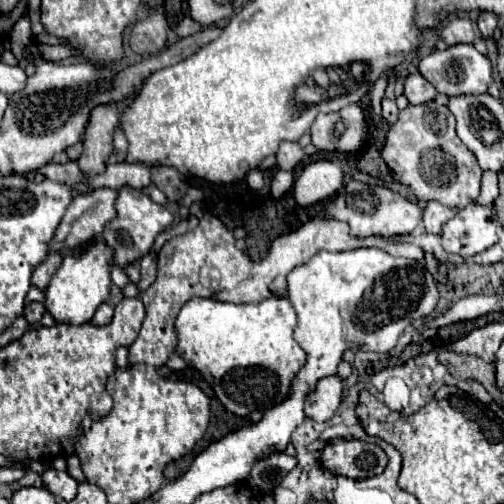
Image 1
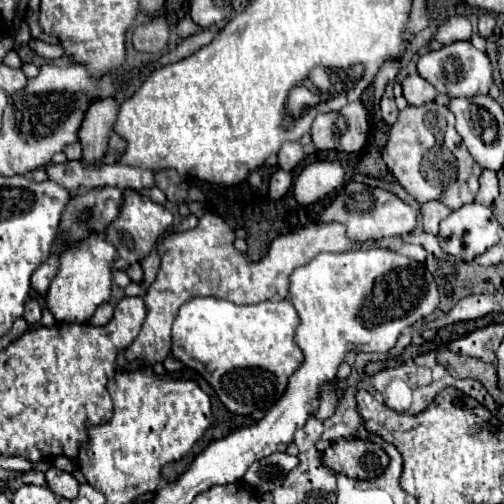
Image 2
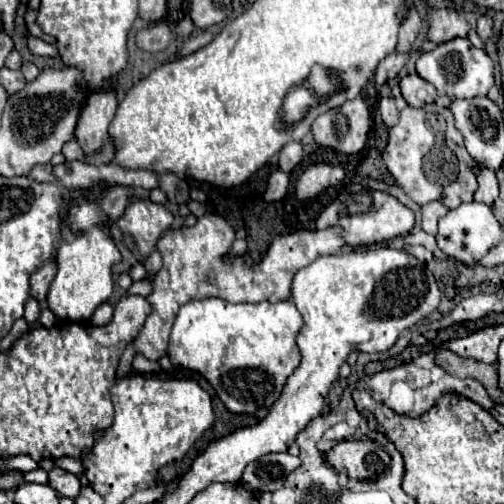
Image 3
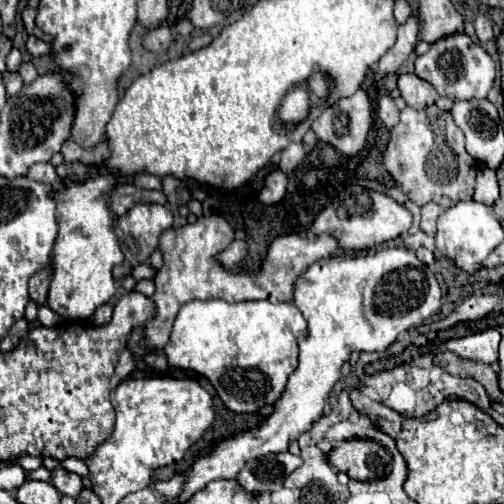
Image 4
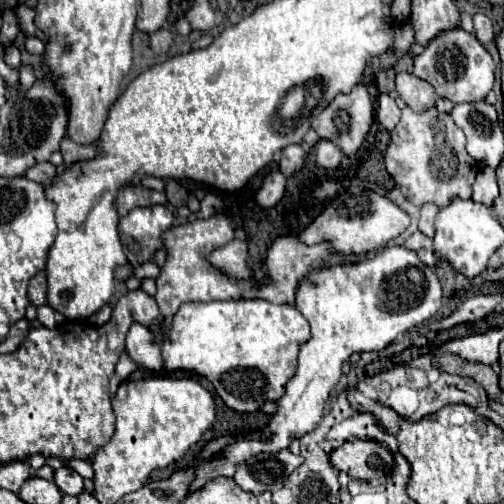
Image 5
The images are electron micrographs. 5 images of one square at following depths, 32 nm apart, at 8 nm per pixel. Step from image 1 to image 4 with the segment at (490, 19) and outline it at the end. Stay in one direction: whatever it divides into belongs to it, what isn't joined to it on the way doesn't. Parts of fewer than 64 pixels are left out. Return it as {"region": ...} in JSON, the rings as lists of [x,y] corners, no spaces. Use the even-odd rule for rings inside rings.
{"region":[[[478,14],[476,20],[474,20],[474,28],[476,28],[476,36],[478,36],[478,40],[482,44],[486,44],[488,40],[494,38],[494,34],[492,34],[492,20],[488,16]]]}

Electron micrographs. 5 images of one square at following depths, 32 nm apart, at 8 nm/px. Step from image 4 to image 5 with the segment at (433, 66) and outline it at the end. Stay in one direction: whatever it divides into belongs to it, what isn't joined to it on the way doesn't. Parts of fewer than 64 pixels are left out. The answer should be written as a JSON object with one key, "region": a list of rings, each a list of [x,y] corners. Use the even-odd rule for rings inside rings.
{"region":[[[462,26],[440,32],[440,36],[436,36],[436,40],[430,40],[424,52],[414,58],[414,74],[430,82],[436,88],[438,96],[448,98],[454,104],[484,100],[494,84],[494,68],[494,60],[480,44],[480,40],[474,34],[466,32]]]}

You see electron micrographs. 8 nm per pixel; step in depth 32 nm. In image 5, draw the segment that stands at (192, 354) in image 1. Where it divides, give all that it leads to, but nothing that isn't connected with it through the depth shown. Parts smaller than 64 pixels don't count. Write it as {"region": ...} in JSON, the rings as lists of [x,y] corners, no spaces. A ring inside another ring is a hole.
{"region":[[[238,298],[216,302],[186,302],[172,318],[170,332],[162,342],[162,356],[166,370],[194,370],[206,376],[220,398],[238,412],[254,412],[264,406],[266,400],[280,400],[286,382],[296,372],[296,360],[302,336],[310,336],[308,322],[296,306],[280,306],[262,298]]]}

